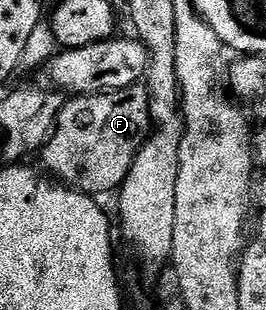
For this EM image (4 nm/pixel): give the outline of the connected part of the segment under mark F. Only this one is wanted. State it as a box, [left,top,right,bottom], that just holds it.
[38,86,152,197]

